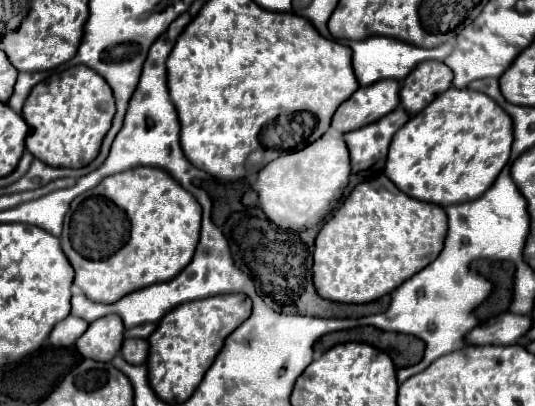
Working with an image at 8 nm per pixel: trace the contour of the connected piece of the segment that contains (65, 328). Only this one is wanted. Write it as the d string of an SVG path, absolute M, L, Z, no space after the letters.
M69 315L67 319L63 319L55 325L55 329L49 335L49 341L55 347L69 347L81 337L83 331L87 331L87 327L89 327L89 323L85 323L83 319Z

